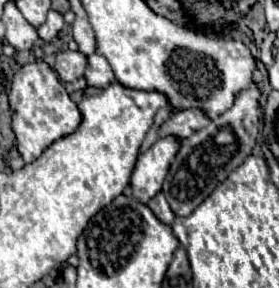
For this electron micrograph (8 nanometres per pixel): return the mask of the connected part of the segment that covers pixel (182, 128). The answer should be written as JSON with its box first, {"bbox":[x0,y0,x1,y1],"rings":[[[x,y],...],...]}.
{"bbox":[157,110,209,140],"rings":[[[183,110],[179,114],[171,114],[157,130],[159,138],[165,136],[175,136],[177,140],[183,140],[187,136],[191,136],[193,132],[205,128],[209,124],[207,116],[201,114],[199,110]]]}

